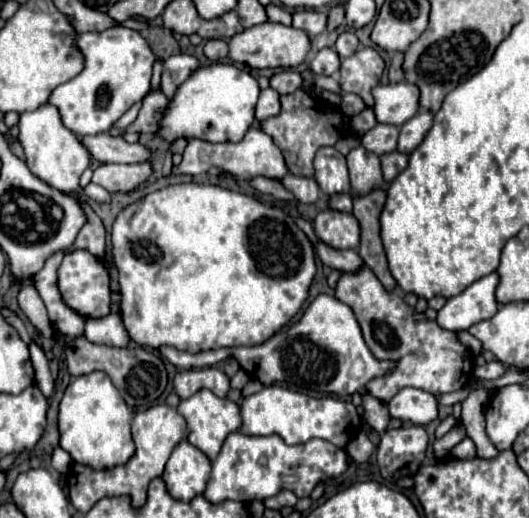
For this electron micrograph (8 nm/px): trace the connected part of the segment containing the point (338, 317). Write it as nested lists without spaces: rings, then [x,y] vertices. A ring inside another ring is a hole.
[[[319,294],[307,306],[301,320],[293,324],[287,332],[277,332],[259,346],[220,348],[197,352],[197,354],[181,352],[173,346],[161,346],[159,352],[179,370],[213,366],[229,356],[235,358],[241,364],[241,368],[249,372],[253,378],[259,378],[263,386],[271,386],[275,382],[289,382],[307,392],[321,390],[337,396],[351,396],[359,392],[371,378],[385,376],[395,366],[393,362],[381,362],[371,354],[371,350],[363,342],[361,328],[355,320],[353,310],[341,300],[337,300],[335,296],[327,296],[327,294]],[[355,364],[357,364],[357,372],[353,372]]]

